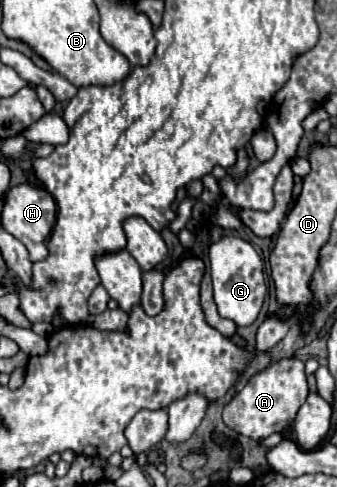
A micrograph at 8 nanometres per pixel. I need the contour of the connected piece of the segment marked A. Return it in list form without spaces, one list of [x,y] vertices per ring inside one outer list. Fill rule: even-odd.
[[[296,357],[280,359],[270,367],[258,371],[254,377],[250,377],[244,389],[236,393],[234,399],[224,407],[222,417],[224,423],[236,433],[252,439],[264,439],[270,437],[272,433],[292,427],[296,411],[302,407],[306,395],[308,395],[308,385],[304,375],[304,363]]]

